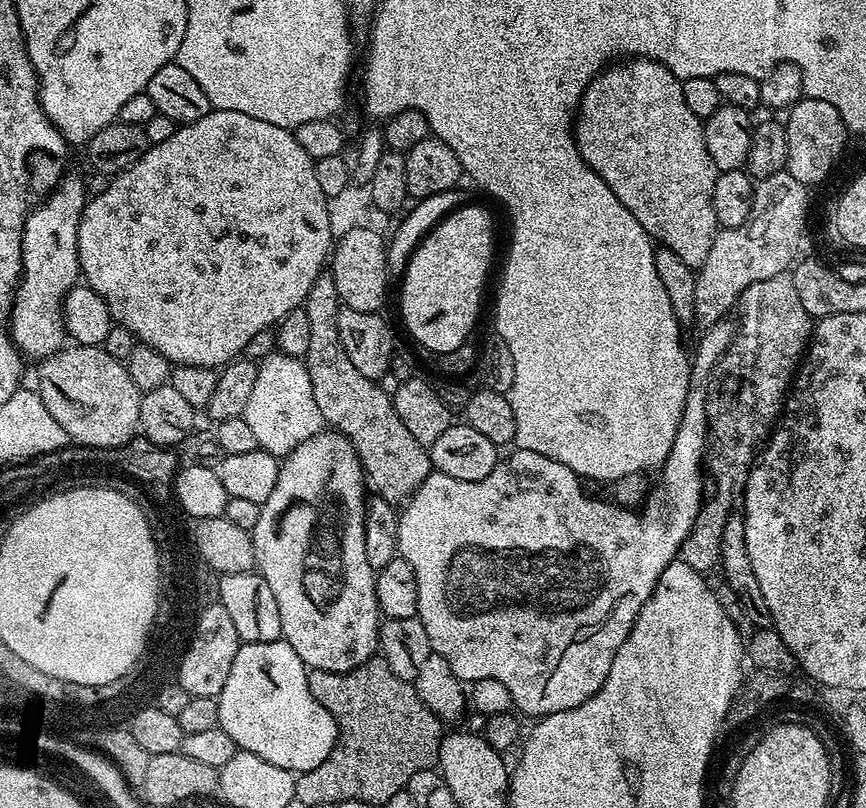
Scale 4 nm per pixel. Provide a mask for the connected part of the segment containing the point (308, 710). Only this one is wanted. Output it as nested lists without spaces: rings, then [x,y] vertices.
[[[283,638],[274,642],[241,643],[238,654],[234,654],[234,666],[230,666],[226,686],[222,686],[218,697],[218,727],[234,738],[239,751],[258,754],[258,758],[266,758],[266,762],[274,762],[282,770],[299,774],[322,766],[336,748],[338,729],[330,710],[310,694],[308,673],[302,658],[294,654]]]

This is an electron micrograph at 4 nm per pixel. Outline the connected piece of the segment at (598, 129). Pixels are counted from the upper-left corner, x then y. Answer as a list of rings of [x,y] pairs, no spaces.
[[[628,58],[623,62],[609,63],[604,71],[599,72],[591,80],[588,89],[580,95],[580,107],[576,109],[574,117],[574,135],[580,157],[600,175],[602,182],[606,182],[606,186],[610,186],[610,190],[614,190],[614,198],[618,198],[618,202],[622,202],[622,206],[626,206],[626,210],[630,210],[630,214],[634,214],[634,218],[638,218],[638,222],[647,230],[653,241],[657,245],[674,250],[674,254],[678,254],[678,258],[682,258],[682,262],[686,262],[686,266],[690,266],[693,270],[700,269],[702,262],[706,262],[706,254],[710,254],[710,246],[718,231],[714,214],[714,182],[718,173],[714,166],[714,158],[710,158],[710,150],[706,150],[704,125],[686,107],[686,98],[682,98],[681,80],[659,60]]]

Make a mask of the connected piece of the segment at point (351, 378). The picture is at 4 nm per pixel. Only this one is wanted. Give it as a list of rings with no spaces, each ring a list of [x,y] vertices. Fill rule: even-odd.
[[[322,274],[318,277],[314,286],[310,286],[310,294],[302,306],[306,310],[306,318],[310,318],[310,350],[306,350],[302,359],[310,374],[310,390],[314,390],[314,400],[317,402],[318,410],[321,411],[323,423],[329,429],[343,434],[354,446],[371,491],[377,496],[386,498],[386,502],[397,506],[403,505],[434,471],[429,449],[420,444],[418,438],[410,434],[410,430],[406,430],[402,418],[398,418],[394,410],[391,395],[387,391],[384,393],[377,381],[366,378],[366,374],[354,370],[354,362],[346,358],[346,350],[342,350],[342,338],[338,338],[338,314],[342,305],[338,286],[334,286],[332,275]]]

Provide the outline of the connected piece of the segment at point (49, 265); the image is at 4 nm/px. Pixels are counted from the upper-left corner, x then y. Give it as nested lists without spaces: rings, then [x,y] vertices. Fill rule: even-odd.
[[[68,174],[24,217],[20,283],[12,298],[10,335],[25,357],[52,356],[65,347],[64,296],[81,279],[78,226],[89,199],[83,182]]]

